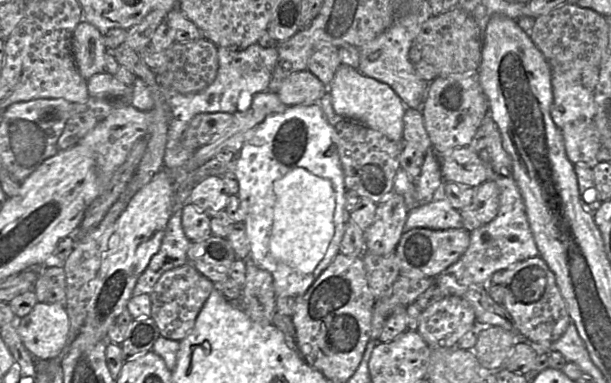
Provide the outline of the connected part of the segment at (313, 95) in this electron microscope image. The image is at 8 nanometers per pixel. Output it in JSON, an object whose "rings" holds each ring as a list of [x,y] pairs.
{"rings":[[[304,70],[286,78],[277,94],[283,104],[291,107],[319,104],[327,91],[329,88],[326,85],[309,70]]]}

